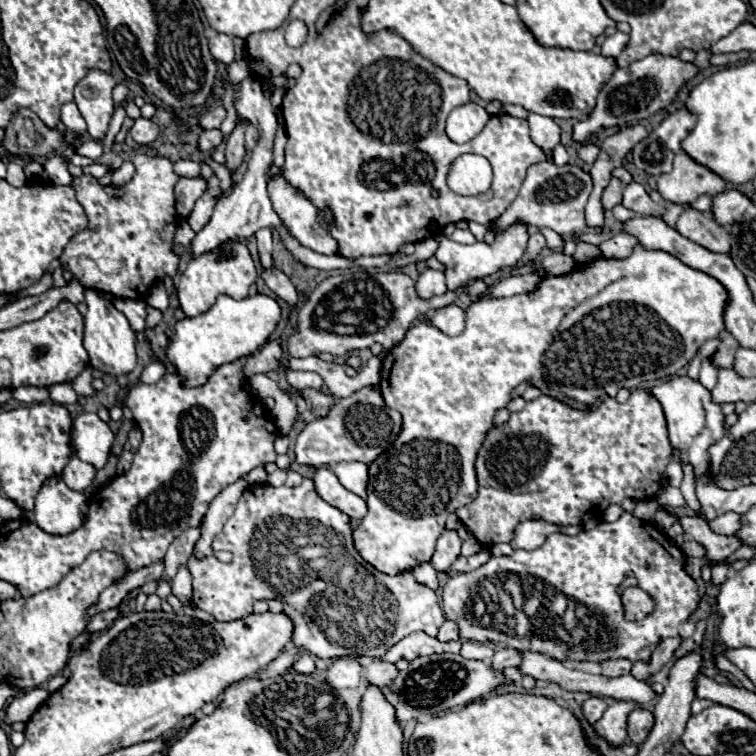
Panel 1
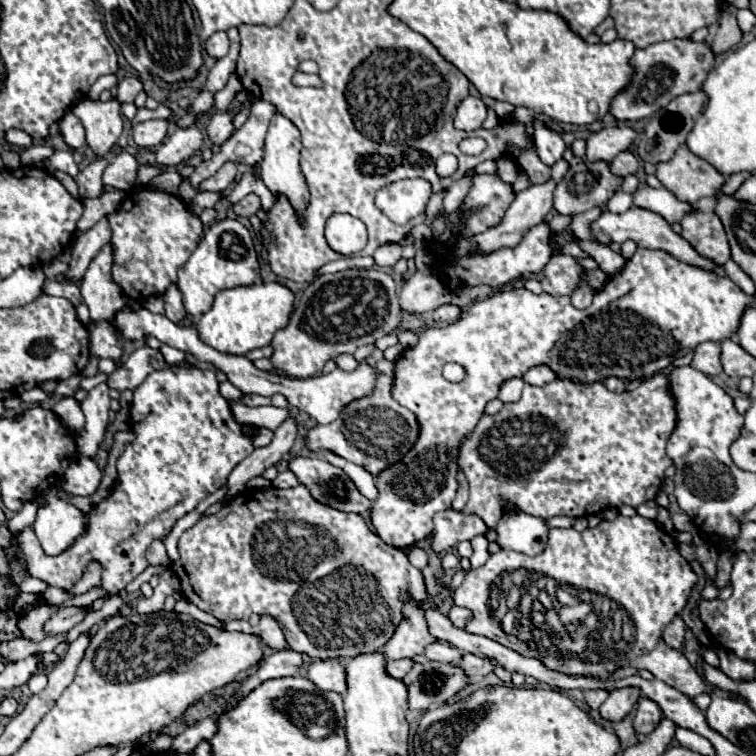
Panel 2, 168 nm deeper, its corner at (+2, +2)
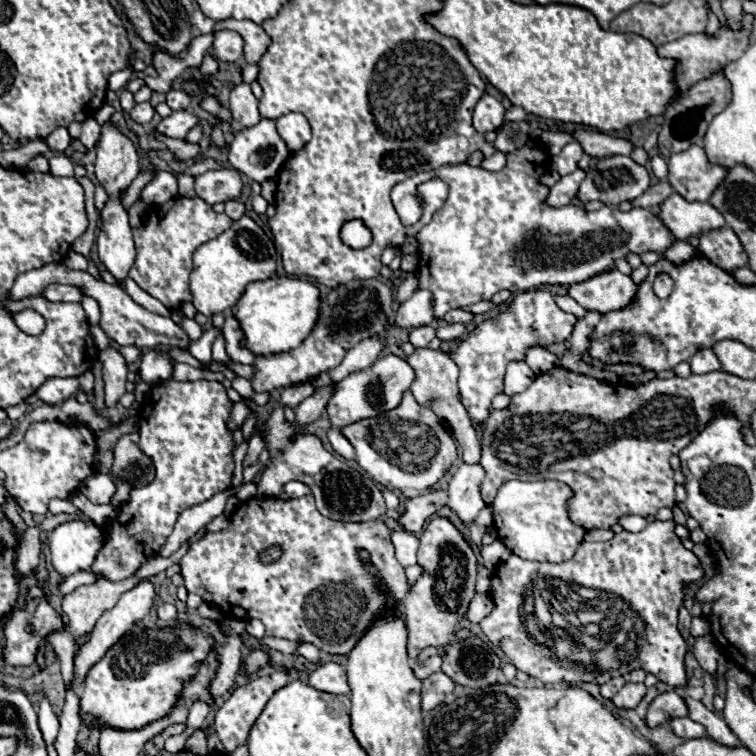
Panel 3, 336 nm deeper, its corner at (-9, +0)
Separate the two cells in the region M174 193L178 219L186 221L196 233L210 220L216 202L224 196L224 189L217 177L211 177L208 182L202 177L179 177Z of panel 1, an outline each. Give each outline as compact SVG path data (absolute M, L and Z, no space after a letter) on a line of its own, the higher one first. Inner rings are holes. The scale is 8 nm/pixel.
M179 177L179 181L174 189L176 215L179 220L186 221L193 210L195 202L207 189L207 183L202 177Z
M211 177L207 183L207 189L197 199L191 214L187 217L186 222L193 232L200 232L203 226L210 220L214 206L220 198L224 196L224 189L221 189L220 179Z

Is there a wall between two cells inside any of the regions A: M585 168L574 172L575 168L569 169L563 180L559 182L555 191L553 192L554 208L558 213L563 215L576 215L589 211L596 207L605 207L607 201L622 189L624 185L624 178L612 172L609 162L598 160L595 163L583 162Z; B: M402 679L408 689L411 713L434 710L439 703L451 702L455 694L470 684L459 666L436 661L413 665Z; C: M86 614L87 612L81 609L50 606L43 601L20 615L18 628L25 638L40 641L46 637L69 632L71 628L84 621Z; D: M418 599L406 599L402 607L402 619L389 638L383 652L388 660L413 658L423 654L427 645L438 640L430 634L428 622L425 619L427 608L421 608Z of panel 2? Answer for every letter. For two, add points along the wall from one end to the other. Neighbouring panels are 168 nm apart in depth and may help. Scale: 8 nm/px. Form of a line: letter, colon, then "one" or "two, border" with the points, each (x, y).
A: one
B: one
C: two, border (59, 609), (43, 623), (42, 630), (46, 636)
D: one

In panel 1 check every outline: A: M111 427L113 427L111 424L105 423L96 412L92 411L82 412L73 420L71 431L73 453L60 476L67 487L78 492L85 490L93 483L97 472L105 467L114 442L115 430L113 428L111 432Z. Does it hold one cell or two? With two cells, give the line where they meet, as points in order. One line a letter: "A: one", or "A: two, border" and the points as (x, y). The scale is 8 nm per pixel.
A: two, border (73, 453), (83, 461), (87, 461), (97, 471)

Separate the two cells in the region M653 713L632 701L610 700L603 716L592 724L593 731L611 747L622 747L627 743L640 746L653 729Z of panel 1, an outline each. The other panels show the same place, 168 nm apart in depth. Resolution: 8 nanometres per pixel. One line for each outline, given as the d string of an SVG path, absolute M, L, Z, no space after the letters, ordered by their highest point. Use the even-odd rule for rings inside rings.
M610 700L603 716L592 724L593 731L611 747L618 748L628 743L627 719L638 704L632 701Z
M641 706L635 707L627 719L628 743L633 746L640 746L645 742L649 731L653 729L655 717L653 713Z

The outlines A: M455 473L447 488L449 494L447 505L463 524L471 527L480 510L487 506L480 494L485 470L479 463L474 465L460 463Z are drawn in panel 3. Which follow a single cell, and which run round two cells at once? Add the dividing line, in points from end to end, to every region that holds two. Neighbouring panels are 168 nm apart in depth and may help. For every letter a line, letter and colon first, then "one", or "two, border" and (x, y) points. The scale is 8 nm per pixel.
A: one

